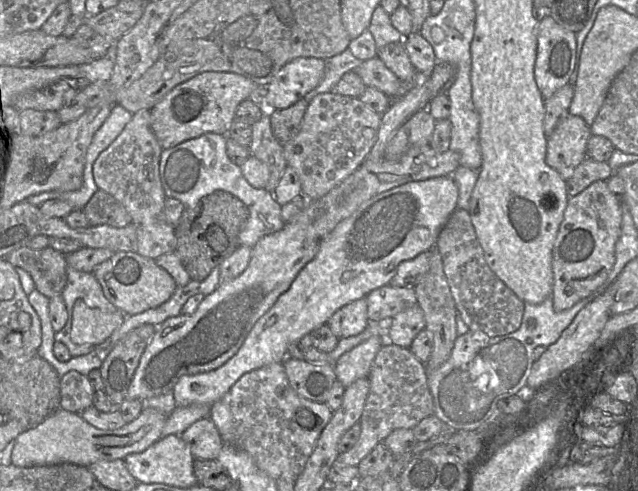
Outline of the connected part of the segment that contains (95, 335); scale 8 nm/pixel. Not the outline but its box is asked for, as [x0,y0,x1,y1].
[71,299,130,346]

